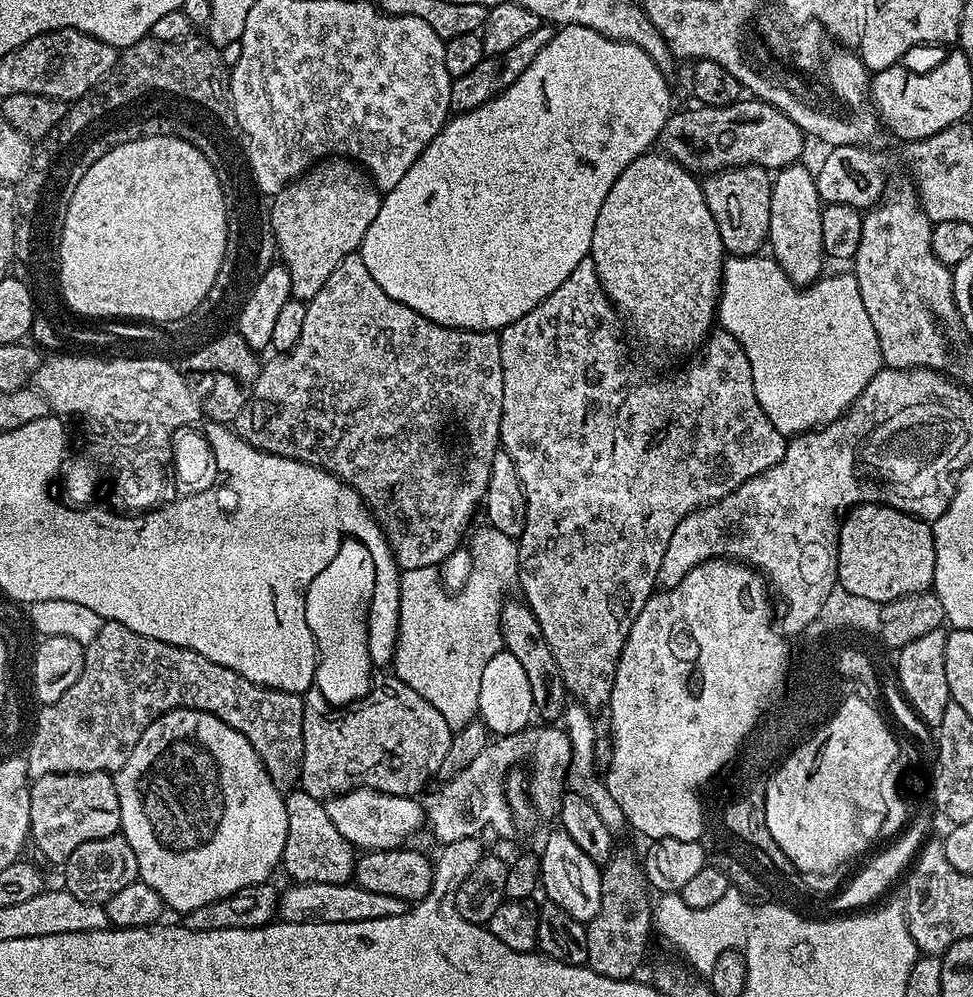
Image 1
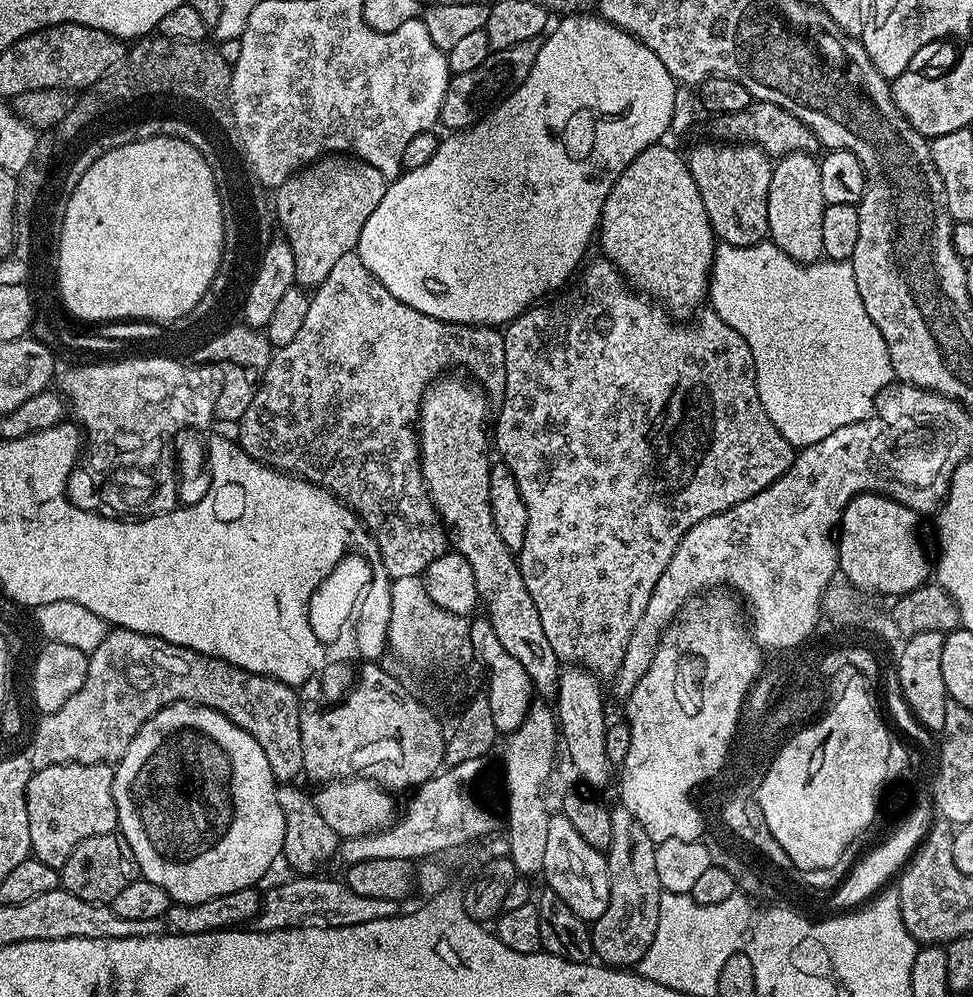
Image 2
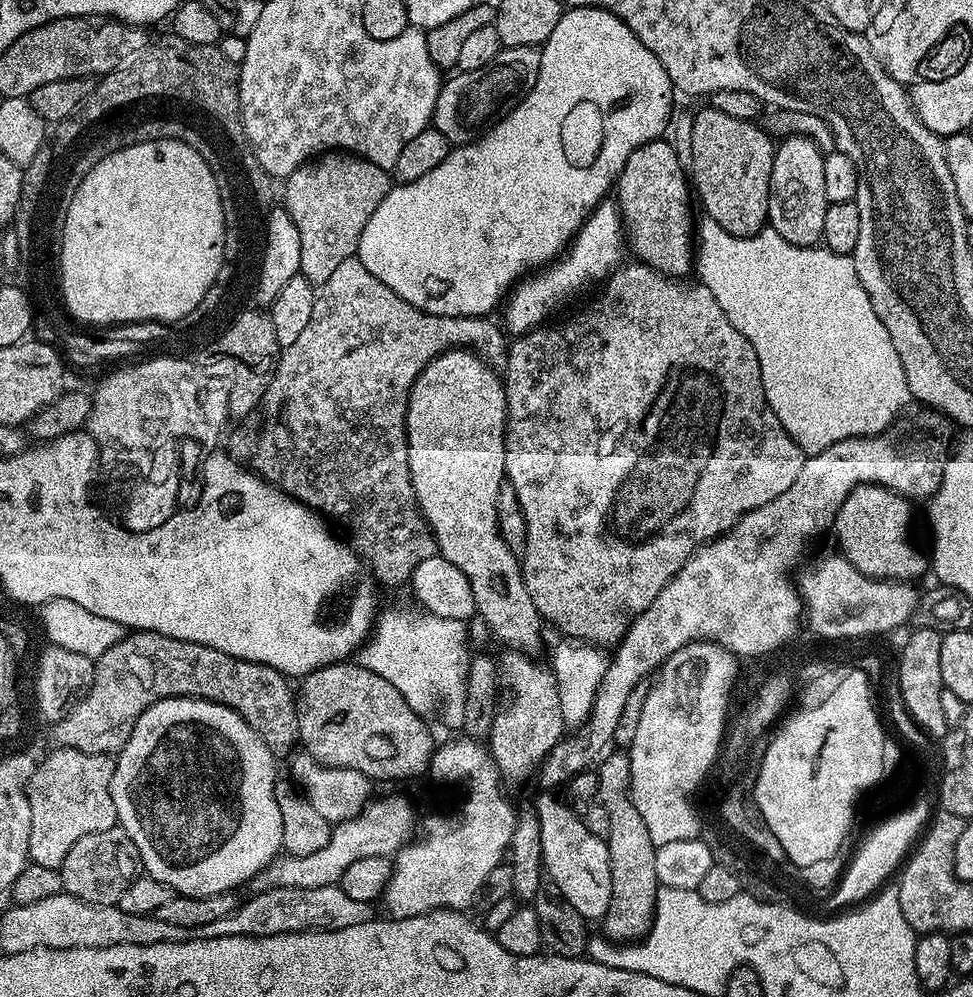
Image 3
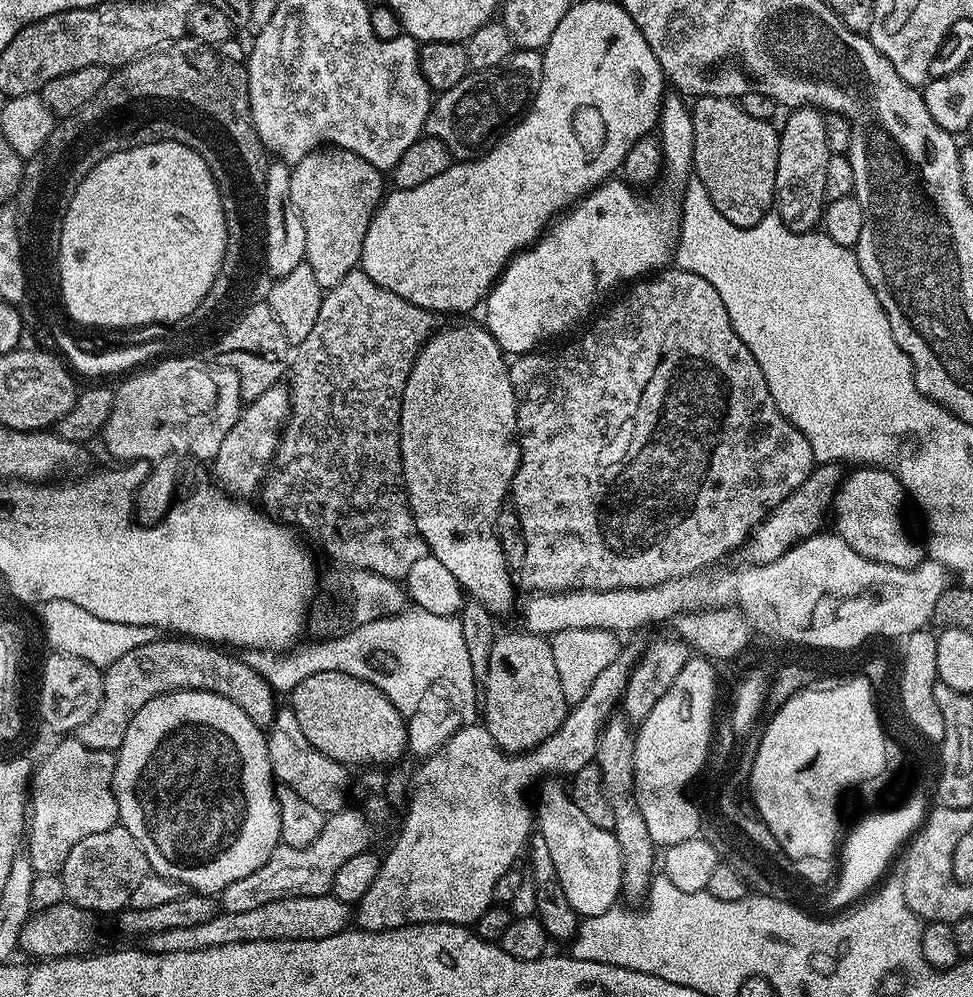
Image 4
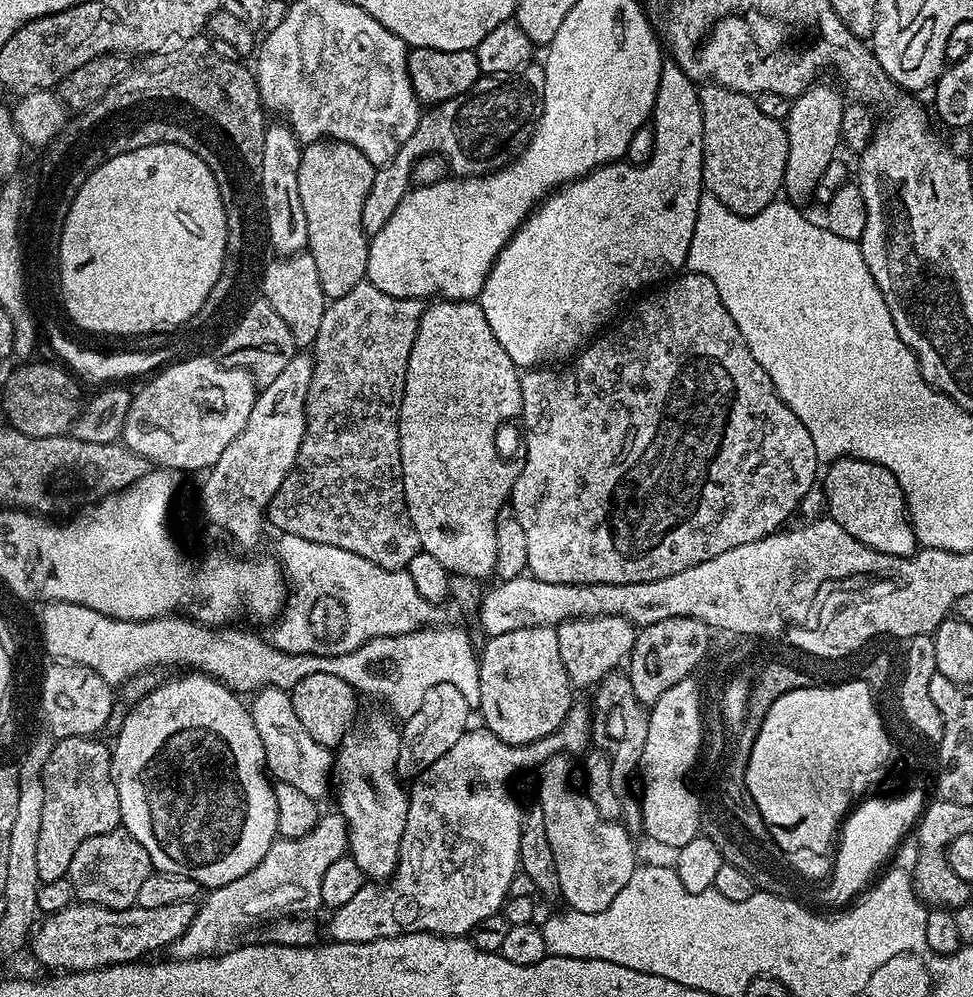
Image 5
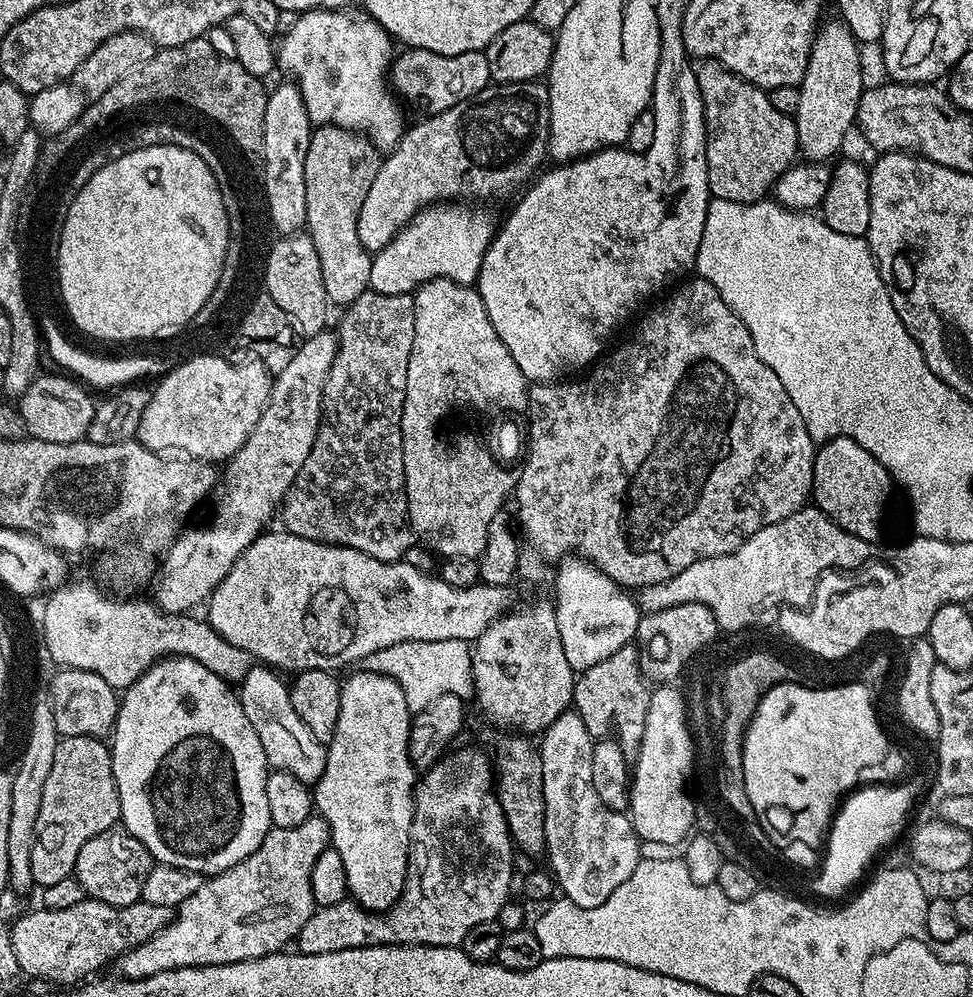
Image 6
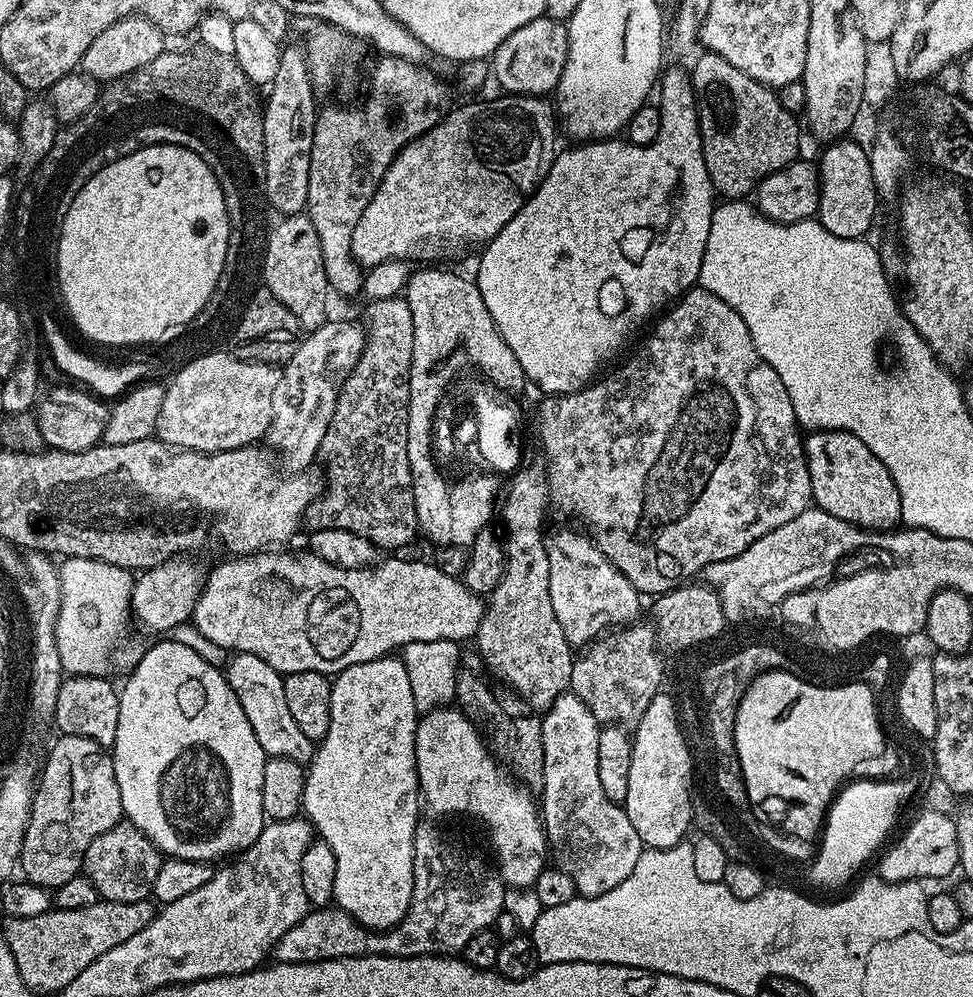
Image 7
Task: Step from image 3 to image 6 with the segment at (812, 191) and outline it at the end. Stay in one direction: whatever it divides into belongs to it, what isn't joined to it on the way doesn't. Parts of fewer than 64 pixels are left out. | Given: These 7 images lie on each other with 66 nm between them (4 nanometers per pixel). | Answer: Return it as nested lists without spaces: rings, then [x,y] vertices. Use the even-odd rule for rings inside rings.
[[[839,18],[821,23],[806,74],[798,85],[800,97],[794,117],[798,134],[799,155],[808,162],[828,162],[844,144],[848,131],[853,131],[860,109],[860,95],[864,93],[863,70],[860,69],[860,44],[852,36],[848,25]]]

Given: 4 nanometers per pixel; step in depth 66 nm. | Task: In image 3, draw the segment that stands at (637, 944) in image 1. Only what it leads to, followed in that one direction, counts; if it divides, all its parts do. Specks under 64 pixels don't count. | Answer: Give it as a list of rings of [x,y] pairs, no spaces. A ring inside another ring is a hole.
[[[609,751],[599,761],[595,773],[598,778],[598,802],[606,810],[610,825],[606,843],[610,854],[611,898],[610,906],[602,918],[602,932],[609,941],[616,944],[636,942],[643,939],[653,927],[660,889],[654,861],[657,845],[650,838],[646,822],[632,800],[628,752]]]

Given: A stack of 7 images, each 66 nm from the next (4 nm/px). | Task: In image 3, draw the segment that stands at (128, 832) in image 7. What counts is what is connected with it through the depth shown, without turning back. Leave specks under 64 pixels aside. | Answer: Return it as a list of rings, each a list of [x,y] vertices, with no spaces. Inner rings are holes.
[[[119,826],[110,830],[98,830],[98,834],[86,834],[86,838],[78,838],[70,854],[66,854],[60,863],[59,869],[64,891],[91,904],[119,905],[122,890],[126,890],[130,882],[142,875],[138,850]]]

